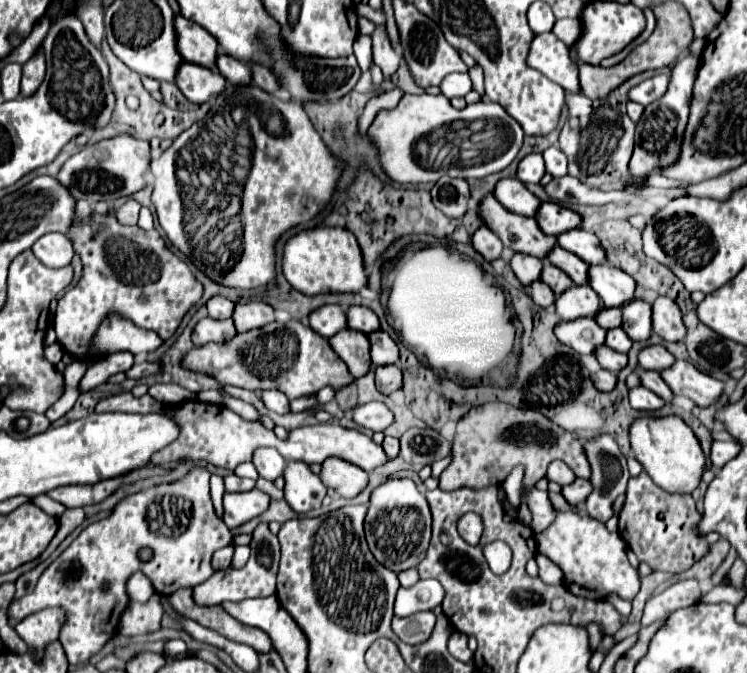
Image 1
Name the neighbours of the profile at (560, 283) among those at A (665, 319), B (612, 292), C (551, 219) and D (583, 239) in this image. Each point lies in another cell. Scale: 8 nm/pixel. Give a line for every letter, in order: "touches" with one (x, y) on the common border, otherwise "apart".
A: apart
B: apart
C: apart
D: apart

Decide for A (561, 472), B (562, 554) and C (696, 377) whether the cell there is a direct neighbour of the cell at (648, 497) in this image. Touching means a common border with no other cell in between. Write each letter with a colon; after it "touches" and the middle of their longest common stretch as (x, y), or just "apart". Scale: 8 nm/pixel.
A: apart
B: touches (622, 538)
C: apart

